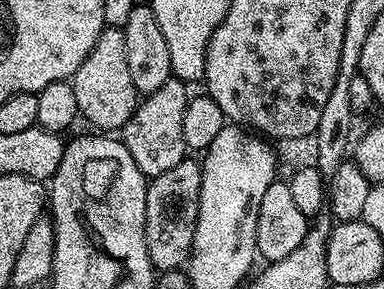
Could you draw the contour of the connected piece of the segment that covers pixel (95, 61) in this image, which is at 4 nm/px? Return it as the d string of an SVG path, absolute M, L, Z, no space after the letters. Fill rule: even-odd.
M104 28L93 51L89 51L85 63L77 67L70 82L73 95L77 95L79 116L84 122L87 120L89 124L96 125L99 131L122 130L123 124L131 118L141 100L141 94L133 87L133 79L129 75L129 62L125 60L125 35L122 28Z

